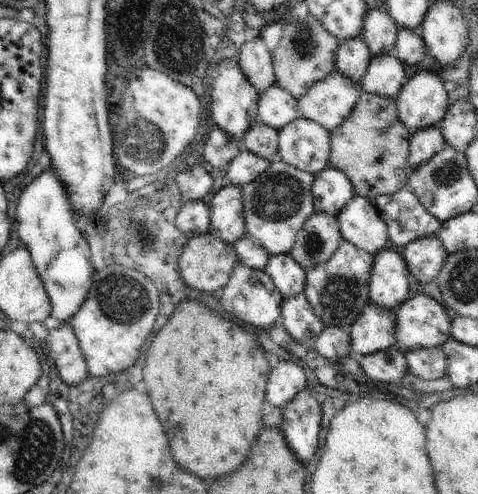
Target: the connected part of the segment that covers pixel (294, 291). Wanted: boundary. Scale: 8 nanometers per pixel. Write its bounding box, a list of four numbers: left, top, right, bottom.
[264,254,306,300]

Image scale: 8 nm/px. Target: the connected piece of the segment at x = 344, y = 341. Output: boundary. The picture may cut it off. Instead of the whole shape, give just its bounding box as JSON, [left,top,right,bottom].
[312,326,353,360]

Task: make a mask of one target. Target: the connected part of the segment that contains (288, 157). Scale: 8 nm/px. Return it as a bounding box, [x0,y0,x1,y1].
[277,118,330,176]

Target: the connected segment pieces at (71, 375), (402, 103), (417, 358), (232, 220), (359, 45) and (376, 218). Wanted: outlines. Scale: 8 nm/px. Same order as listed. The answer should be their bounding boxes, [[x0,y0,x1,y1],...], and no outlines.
[[47,322,90,388],[395,70,451,134],[403,346,448,380],[209,184,246,245],[336,35,373,84],[336,196,390,254]]

